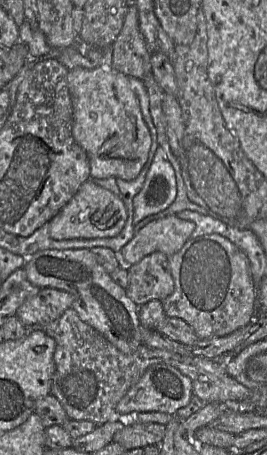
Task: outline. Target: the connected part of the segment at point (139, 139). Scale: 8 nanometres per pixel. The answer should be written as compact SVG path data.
M75 68L67 74L72 102L72 136L86 152L90 179L135 179L146 163L151 135L128 77L113 68Z

